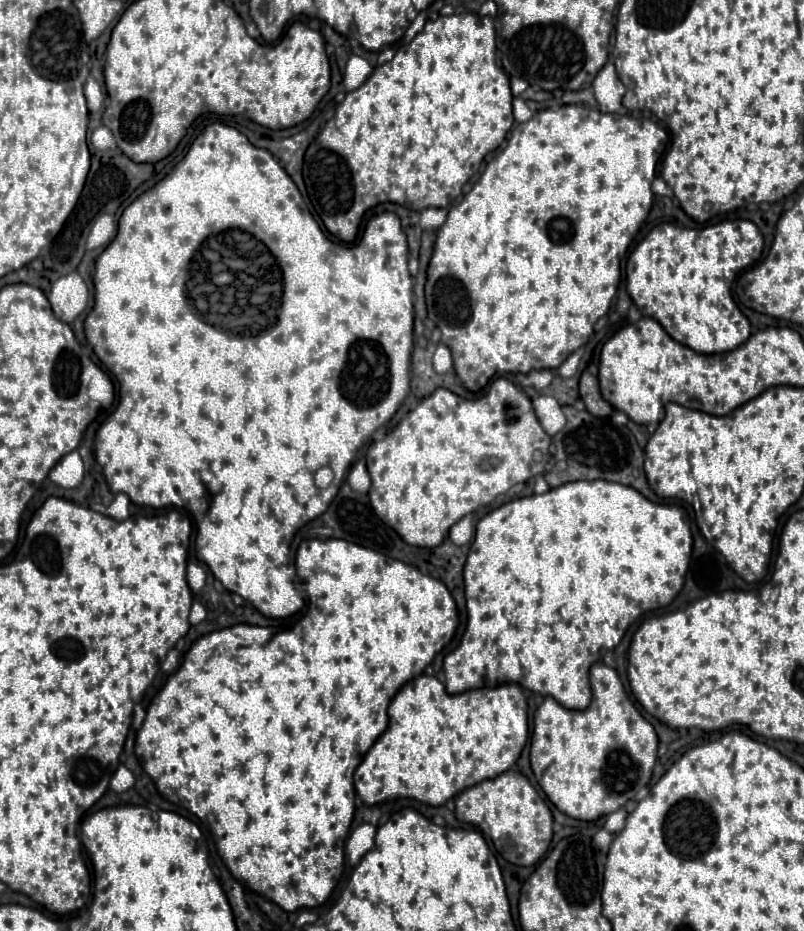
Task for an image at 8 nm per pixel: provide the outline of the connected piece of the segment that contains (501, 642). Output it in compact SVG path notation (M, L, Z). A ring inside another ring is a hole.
M606 479L570 481L542 495L530 495L530 497L504 503L502 507L484 515L476 525L476 537L470 545L470 553L464 565L468 627L466 627L466 633L460 645L444 657L446 691L458 693L458 691L474 689L474 687L484 687L484 685L494 687L498 683L508 681L508 683L520 683L522 687L536 691L540 695L550 695L568 709L586 709L592 699L590 681L588 681L590 665L600 661L608 649L614 649L620 643L622 635L626 633L628 625L634 623L642 613L666 607L678 595L678 591L684 585L684 573L688 571L690 553L692 553L690 523L688 523L688 515L678 505L652 503L634 487L626 487L614 481L606 481Z

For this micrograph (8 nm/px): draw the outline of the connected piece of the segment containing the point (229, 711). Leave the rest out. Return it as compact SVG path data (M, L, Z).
M312 539L300 543L296 551L296 573L304 581L304 589L308 595L308 609L304 619L296 621L292 629L268 635L264 627L256 625L234 625L220 631L212 631L200 637L184 655L178 671L172 673L160 693L152 699L146 719L136 735L136 755L142 761L144 771L154 779L158 791L172 803L188 807L202 823L210 827L216 835L216 847L230 869L230 873L244 881L254 891L262 893L266 899L278 903L284 911L296 909L312 909L322 905L332 889L336 887L342 869L344 869L344 845L346 835L354 817L354 783L352 775L366 751L374 745L374 741L382 735L388 725L388 705L390 699L398 693L398 689L418 677L426 665L432 663L434 655L450 643L456 625L456 603L446 589L446 585L438 579L432 579L420 573L416 567L406 565L398 559L390 559L374 549L366 549L362 545L344 541L344 539Z

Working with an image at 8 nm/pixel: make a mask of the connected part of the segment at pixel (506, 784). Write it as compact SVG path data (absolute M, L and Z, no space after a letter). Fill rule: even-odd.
M508 769L494 779L470 787L468 791L468 807L484 807L484 821L490 827L490 839L506 861L528 867L536 865L544 857L552 841L552 813L518 769Z

